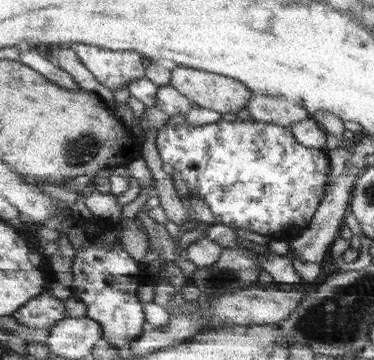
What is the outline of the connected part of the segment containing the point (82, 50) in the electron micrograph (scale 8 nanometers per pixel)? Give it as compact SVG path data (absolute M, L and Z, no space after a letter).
M91 44L69 45L96 76L96 79L110 90L125 86L128 88L134 80L146 77L148 68L144 66L144 56L135 51L113 52Z

